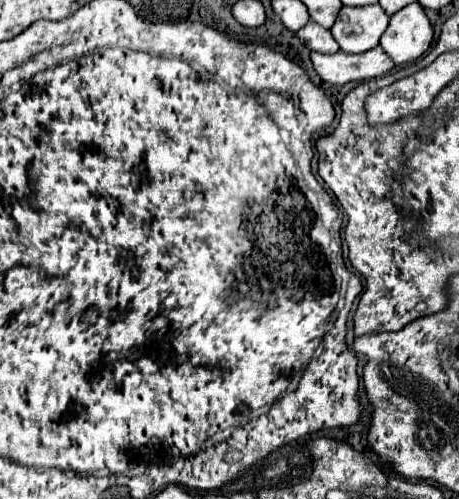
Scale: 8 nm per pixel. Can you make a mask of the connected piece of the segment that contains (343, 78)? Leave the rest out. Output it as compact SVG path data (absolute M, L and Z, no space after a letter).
M381 46L363 54L345 54L341 50L335 54L311 52L311 62L321 80L329 84L347 84L379 78L395 66Z

